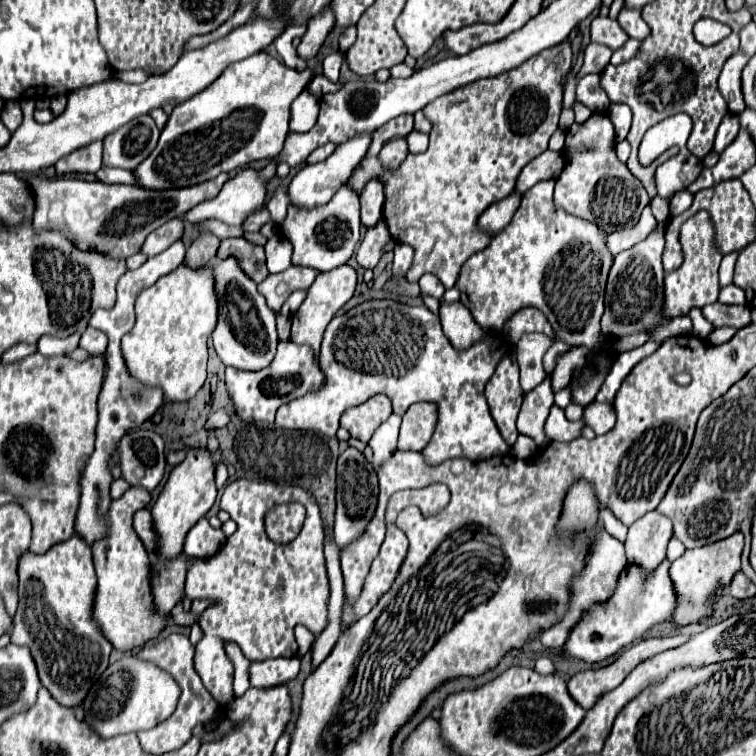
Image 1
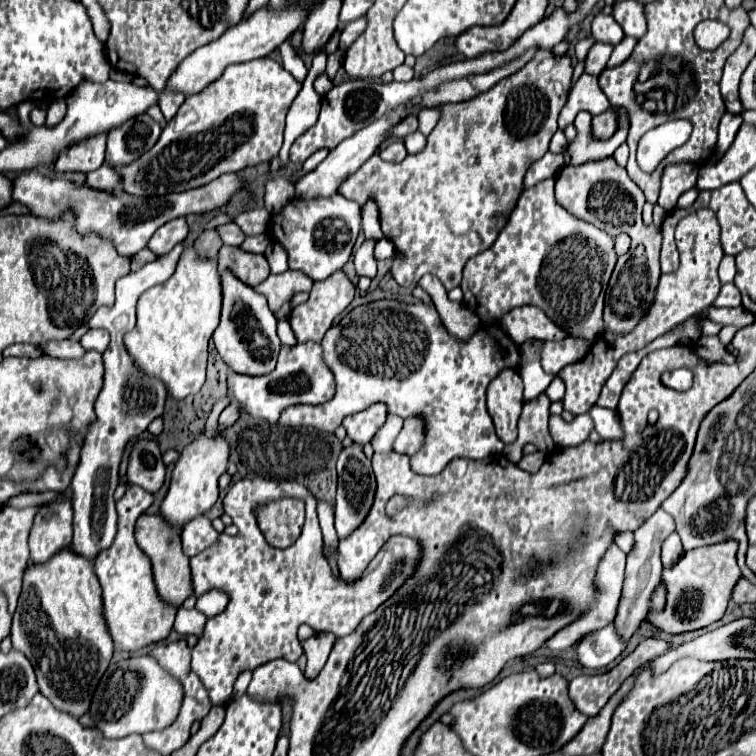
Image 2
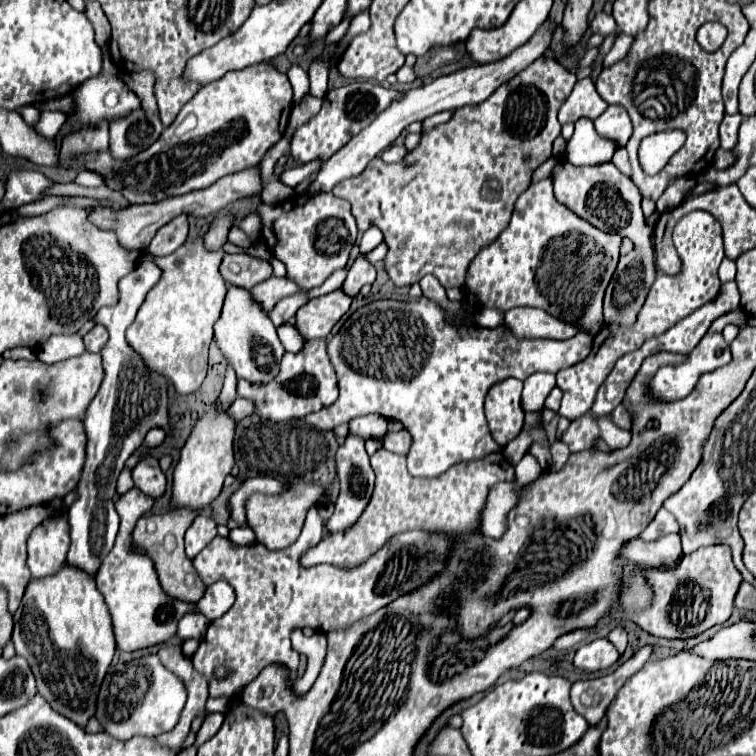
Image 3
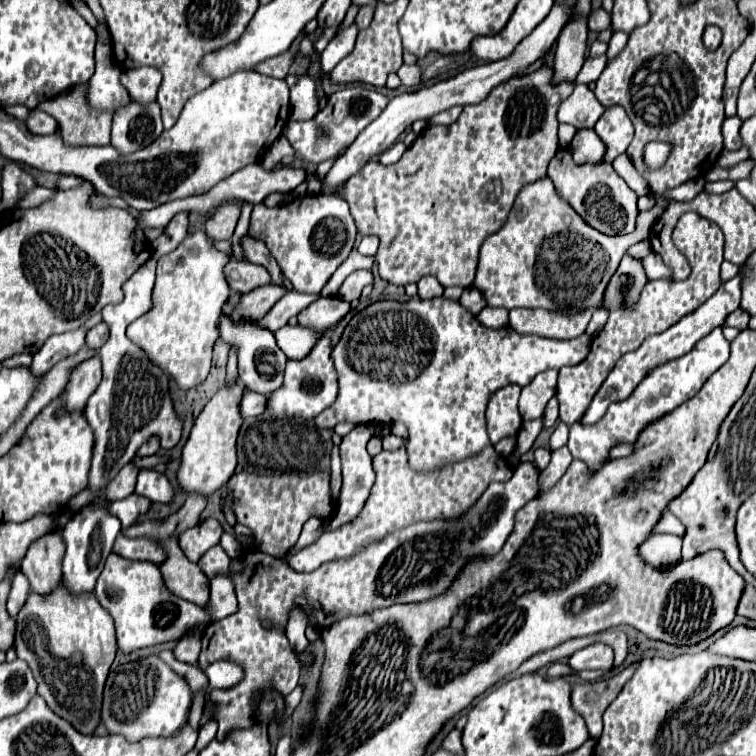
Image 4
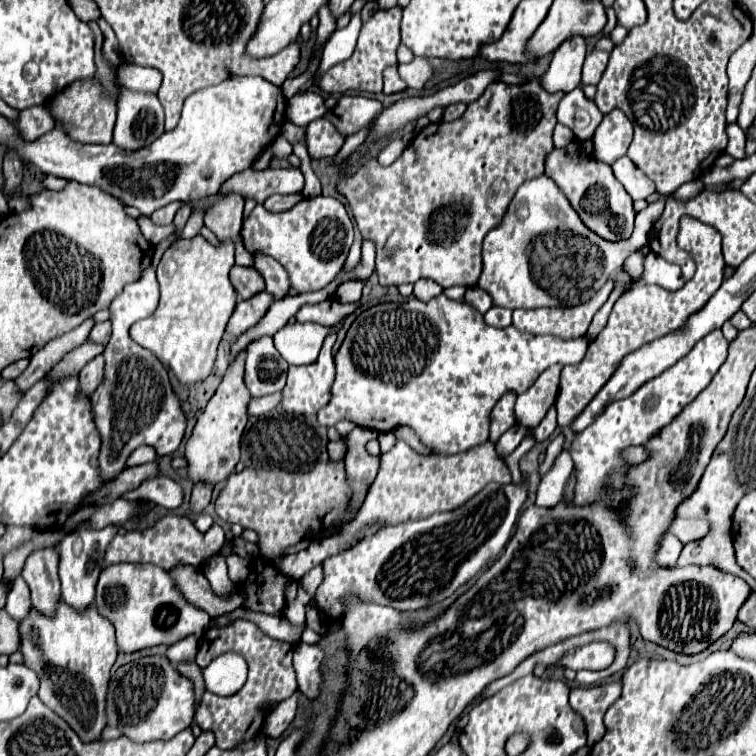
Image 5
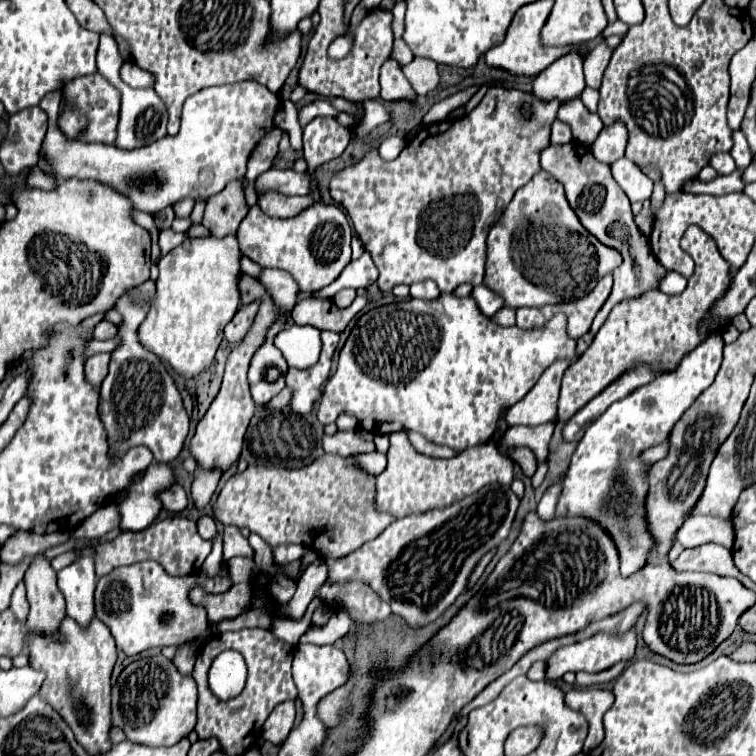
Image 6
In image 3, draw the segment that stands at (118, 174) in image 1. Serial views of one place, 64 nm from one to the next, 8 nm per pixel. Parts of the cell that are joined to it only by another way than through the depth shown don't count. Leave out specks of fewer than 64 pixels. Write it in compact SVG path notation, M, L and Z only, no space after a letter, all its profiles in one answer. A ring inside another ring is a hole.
M86 170L78 172L76 178L74 178L74 182L76 182L78 186L90 186L90 188L94 188L94 186L104 186L104 180L102 180L100 174L96 174L96 172L86 172Z

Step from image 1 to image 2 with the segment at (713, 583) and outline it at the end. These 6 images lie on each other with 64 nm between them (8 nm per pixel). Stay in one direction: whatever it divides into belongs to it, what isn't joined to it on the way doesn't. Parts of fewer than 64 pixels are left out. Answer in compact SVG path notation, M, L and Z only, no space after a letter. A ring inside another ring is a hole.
M720 542L695 548L684 553L671 568L662 570L666 586L666 606L660 612L652 612L646 622L666 634L682 634L700 630L712 622L722 620L732 590L740 580L740 568L736 564L736 542Z

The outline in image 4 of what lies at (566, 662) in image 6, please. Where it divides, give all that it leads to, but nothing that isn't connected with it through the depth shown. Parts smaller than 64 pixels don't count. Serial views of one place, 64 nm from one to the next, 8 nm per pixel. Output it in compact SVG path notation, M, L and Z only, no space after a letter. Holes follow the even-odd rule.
M590 644L578 650L574 656L568 658L568 666L576 672L580 670L610 670L614 662L613 649L606 644Z

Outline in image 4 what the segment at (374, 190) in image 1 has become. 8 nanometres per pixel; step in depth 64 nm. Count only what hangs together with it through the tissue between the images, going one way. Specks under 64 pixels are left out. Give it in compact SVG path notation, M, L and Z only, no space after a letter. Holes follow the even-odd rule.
M364 236L362 242L358 244L358 252L362 252L364 256L374 256L378 248L378 240L374 236Z

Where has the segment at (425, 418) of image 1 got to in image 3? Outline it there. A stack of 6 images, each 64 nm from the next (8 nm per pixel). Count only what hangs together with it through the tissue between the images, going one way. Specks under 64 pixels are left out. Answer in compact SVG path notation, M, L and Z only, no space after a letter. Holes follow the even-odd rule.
M400 430L398 434L384 436L384 448L390 452L396 452L396 454L406 454L410 448L410 442L412 442L412 438L408 436L406 430Z

